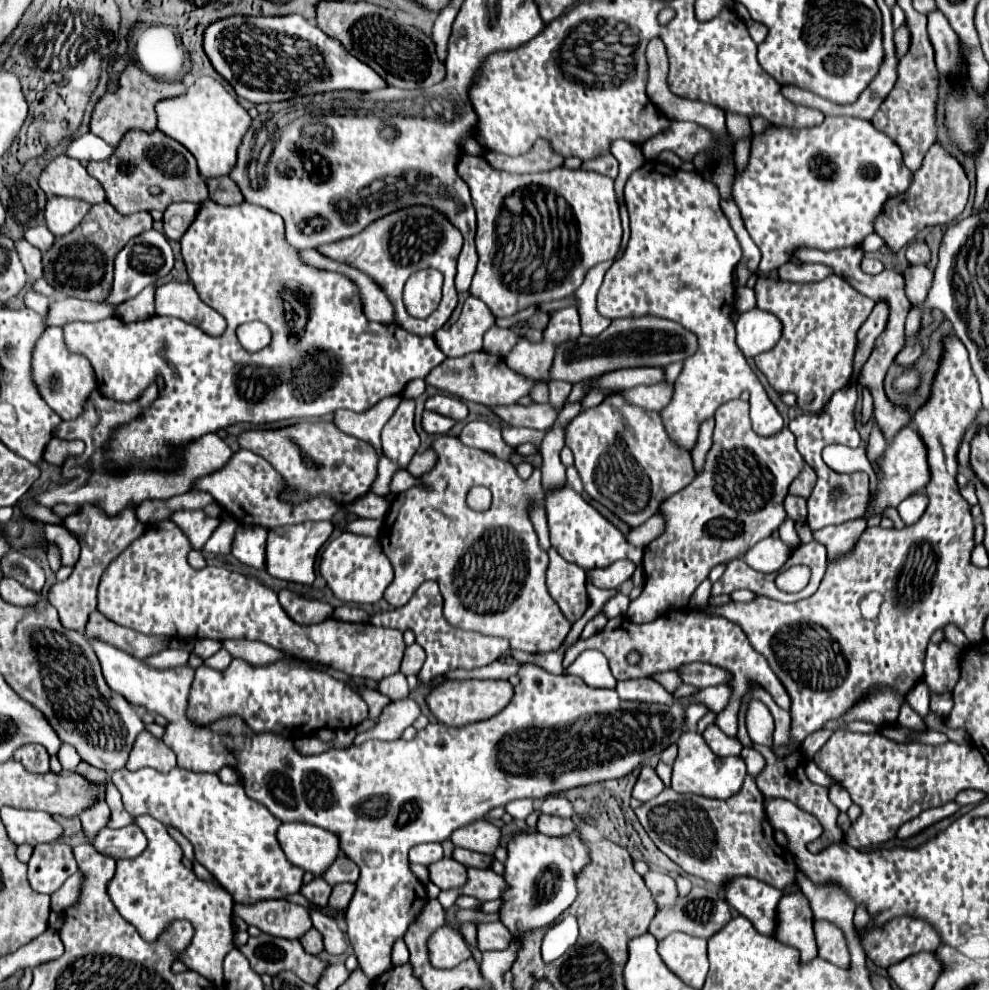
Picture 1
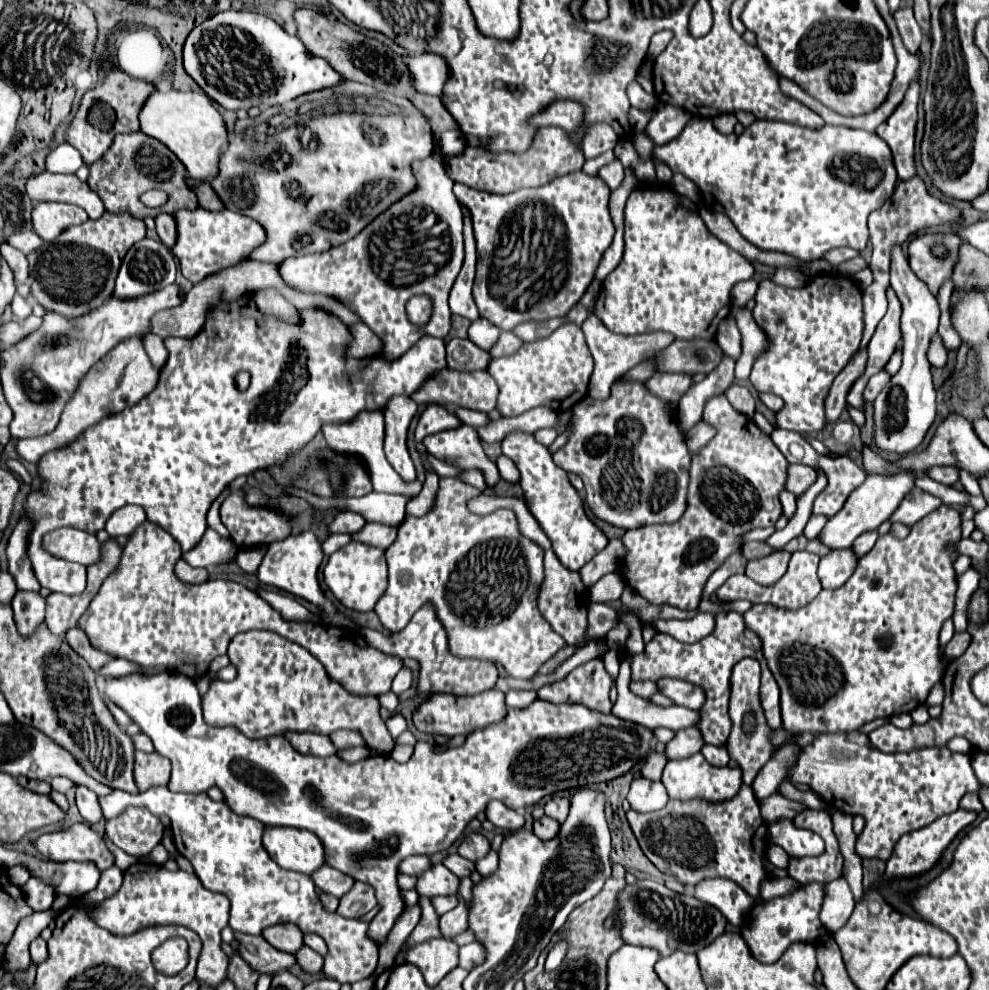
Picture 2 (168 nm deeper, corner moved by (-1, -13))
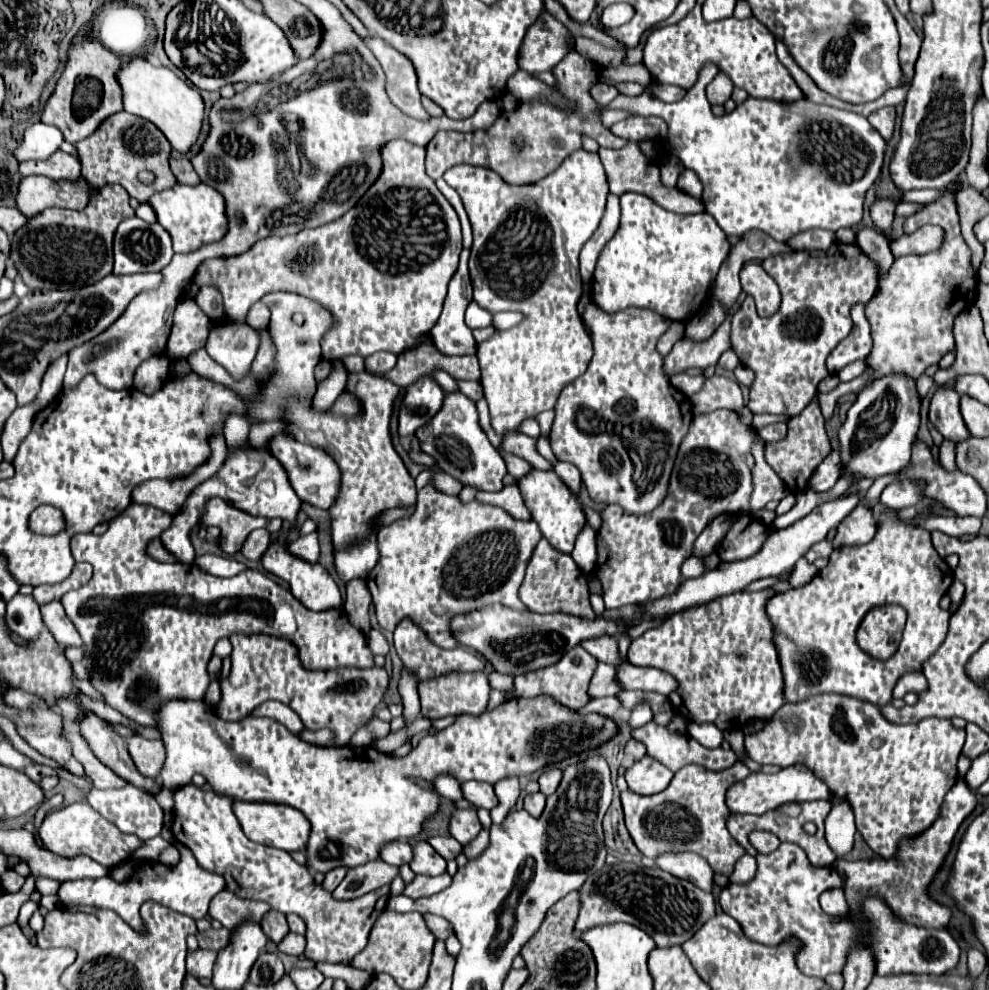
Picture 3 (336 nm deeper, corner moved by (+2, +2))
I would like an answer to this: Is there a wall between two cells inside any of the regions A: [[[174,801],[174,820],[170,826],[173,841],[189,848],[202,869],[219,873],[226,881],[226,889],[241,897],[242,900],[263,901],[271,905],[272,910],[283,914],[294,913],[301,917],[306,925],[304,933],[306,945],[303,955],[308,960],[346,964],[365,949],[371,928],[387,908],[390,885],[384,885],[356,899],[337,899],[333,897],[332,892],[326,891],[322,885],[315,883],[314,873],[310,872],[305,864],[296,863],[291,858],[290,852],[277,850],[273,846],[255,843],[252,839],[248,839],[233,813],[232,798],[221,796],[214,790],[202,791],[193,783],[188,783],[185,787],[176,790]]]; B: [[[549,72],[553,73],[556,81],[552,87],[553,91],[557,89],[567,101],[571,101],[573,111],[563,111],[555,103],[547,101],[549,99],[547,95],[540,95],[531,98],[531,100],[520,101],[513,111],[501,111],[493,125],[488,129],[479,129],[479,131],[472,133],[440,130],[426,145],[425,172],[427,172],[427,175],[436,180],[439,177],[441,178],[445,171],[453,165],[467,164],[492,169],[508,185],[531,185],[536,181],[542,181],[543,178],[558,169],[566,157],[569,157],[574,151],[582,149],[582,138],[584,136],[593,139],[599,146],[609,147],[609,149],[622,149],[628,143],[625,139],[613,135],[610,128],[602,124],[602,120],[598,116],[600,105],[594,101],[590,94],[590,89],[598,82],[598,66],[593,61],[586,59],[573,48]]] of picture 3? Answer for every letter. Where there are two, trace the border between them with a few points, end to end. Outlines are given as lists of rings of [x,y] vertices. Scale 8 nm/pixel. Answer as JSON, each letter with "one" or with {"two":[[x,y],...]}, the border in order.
{"A":"one","B":"one"}

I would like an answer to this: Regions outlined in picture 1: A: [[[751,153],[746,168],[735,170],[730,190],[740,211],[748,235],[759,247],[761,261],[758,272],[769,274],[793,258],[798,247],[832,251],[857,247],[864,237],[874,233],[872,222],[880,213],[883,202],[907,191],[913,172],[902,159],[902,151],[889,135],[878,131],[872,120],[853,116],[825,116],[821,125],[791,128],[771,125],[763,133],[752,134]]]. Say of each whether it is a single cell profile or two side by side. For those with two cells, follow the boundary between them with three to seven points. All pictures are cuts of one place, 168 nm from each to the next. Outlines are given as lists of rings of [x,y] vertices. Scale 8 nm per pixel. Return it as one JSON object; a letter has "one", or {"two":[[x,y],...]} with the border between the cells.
{"A":"one"}

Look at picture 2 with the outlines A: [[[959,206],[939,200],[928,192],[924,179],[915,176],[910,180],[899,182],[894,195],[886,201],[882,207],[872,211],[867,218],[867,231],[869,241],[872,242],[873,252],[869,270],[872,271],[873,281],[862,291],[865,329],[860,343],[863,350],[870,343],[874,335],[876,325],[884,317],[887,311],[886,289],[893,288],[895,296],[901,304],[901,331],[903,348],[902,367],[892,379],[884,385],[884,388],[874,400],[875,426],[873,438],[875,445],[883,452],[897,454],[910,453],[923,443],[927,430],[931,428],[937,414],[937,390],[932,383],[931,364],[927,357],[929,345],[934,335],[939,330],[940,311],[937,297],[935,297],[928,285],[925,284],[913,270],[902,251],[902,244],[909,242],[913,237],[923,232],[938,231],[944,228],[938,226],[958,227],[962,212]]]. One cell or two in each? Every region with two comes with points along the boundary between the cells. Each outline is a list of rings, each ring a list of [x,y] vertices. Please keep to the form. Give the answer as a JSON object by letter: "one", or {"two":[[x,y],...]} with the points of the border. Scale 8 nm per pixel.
{"A":{"two":[[901,247],[895,246],[891,250],[888,276],[890,286]]}}

